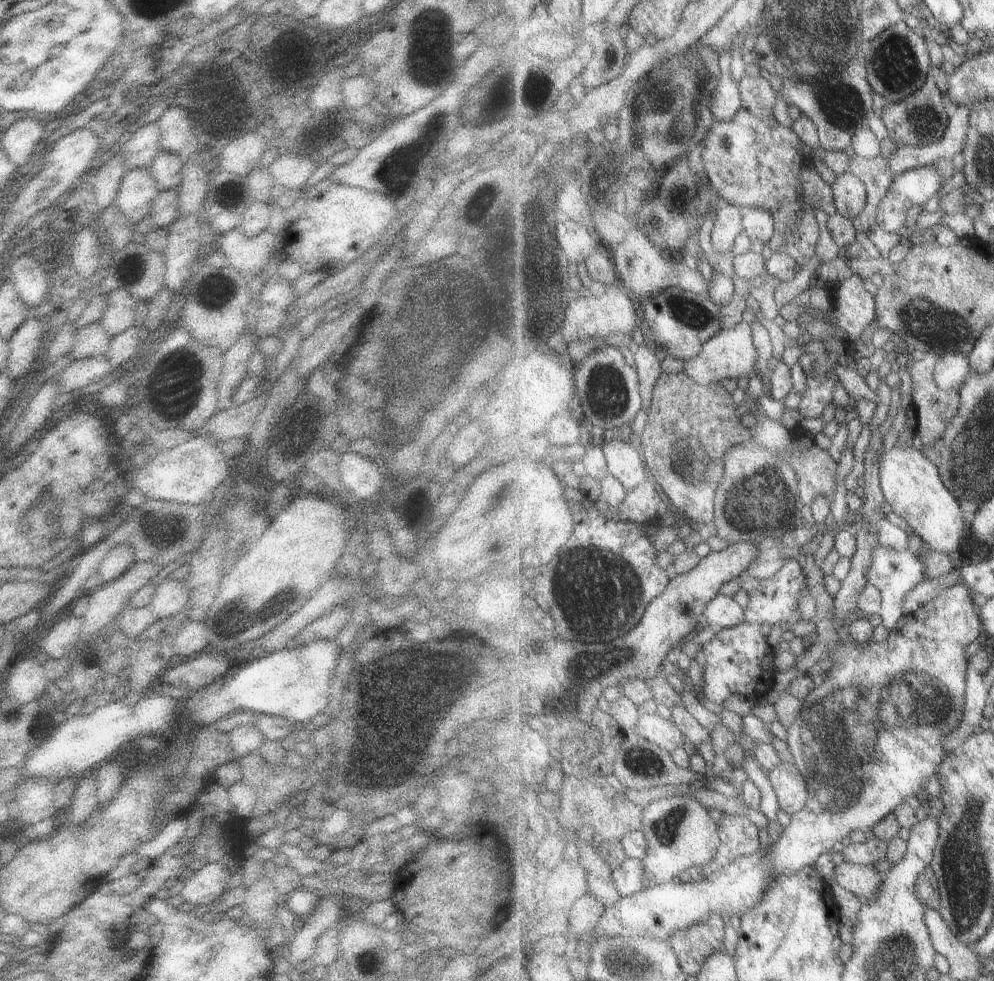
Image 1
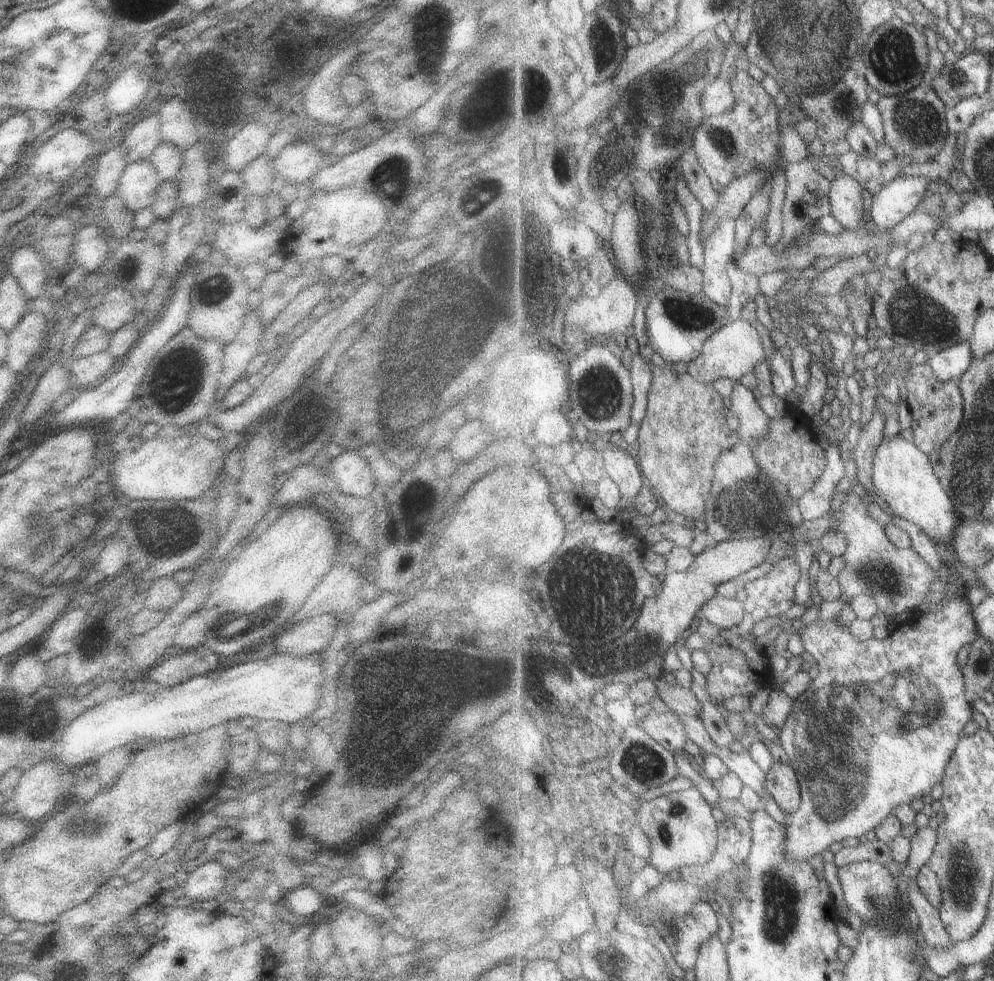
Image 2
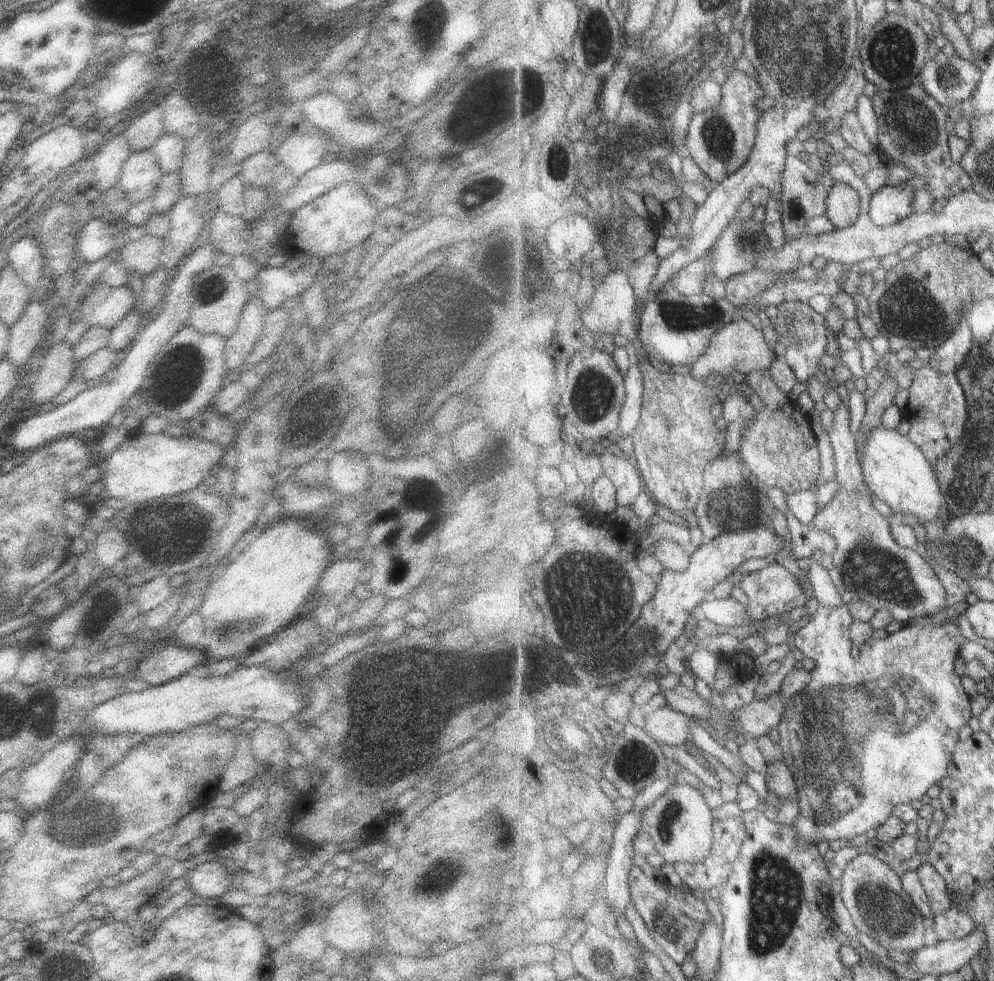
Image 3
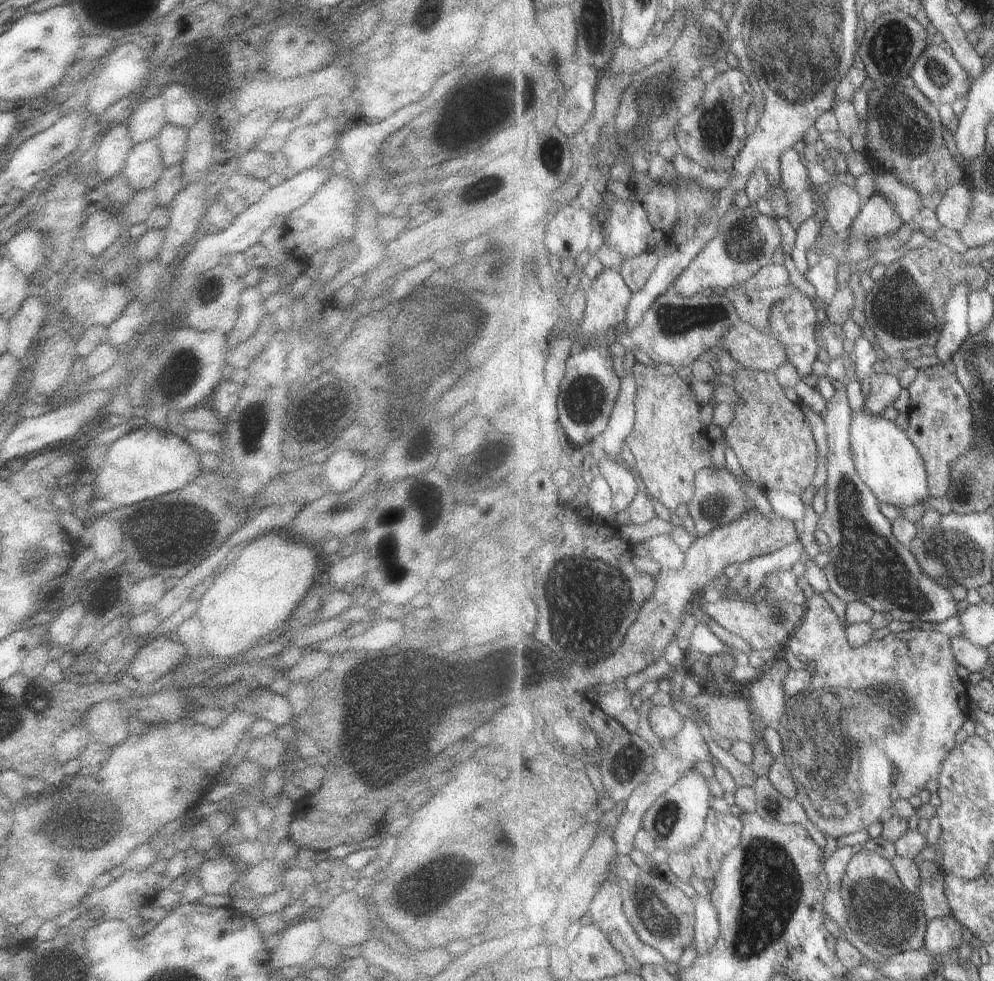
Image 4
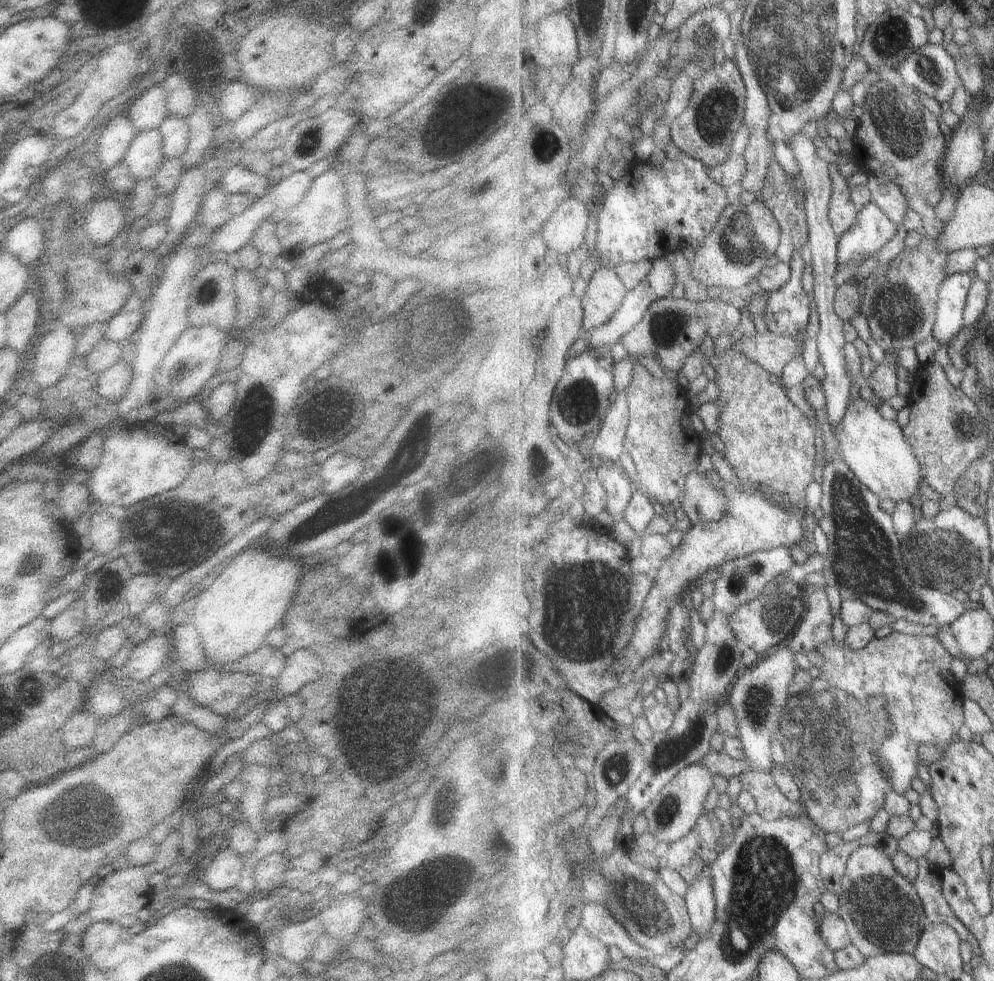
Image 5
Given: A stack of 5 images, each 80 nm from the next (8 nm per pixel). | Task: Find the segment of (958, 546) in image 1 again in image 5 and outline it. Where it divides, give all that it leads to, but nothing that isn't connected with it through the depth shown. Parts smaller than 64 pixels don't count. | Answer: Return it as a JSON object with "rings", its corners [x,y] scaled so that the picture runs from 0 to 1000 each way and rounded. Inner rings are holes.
{"rings":[[[864,406],[856,409],[851,426],[848,427],[844,435],[838,435],[840,446],[843,449],[844,463],[852,470],[856,479],[864,486],[864,489],[875,497],[886,510],[896,509],[901,513],[913,511],[927,502],[927,491],[929,491],[928,473],[924,465],[920,462],[920,457],[912,449],[909,436],[906,436],[902,429],[891,428],[886,424],[884,415],[876,410],[871,410]]]}

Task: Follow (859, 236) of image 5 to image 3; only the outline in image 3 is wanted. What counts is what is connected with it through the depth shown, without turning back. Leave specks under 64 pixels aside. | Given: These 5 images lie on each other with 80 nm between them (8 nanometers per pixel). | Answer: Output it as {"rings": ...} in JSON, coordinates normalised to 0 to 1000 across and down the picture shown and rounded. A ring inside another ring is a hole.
{"rings":[[[890,189],[875,204],[874,223],[885,231],[896,230],[920,216],[921,201],[921,192],[912,189]]]}

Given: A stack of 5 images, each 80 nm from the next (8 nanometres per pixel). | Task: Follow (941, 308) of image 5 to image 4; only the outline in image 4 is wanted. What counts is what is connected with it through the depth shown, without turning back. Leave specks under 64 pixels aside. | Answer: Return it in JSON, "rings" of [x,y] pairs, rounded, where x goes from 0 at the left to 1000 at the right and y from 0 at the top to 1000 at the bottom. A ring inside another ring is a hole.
{"rings":[[[964,290],[958,293],[956,303],[953,305],[951,332],[941,353],[941,359],[949,373],[960,371],[962,359],[965,359],[973,349],[973,344],[978,340],[974,330],[974,302],[973,291]]]}

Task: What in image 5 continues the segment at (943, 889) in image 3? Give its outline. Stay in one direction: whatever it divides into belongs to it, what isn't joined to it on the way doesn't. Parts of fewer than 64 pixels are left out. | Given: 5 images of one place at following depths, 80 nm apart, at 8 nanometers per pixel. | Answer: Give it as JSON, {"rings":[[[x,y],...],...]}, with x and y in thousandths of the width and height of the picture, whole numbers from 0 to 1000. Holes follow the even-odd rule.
{"rings":[[[932,874],[924,875],[924,892],[920,902],[930,919],[932,933],[938,941],[956,942],[971,958],[977,949],[960,931],[948,909],[947,885],[939,883]]]}

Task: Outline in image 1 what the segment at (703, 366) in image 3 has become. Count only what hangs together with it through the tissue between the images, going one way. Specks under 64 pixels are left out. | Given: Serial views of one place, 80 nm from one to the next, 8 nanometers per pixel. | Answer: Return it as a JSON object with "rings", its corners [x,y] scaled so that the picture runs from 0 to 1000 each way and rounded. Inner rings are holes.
{"rings":[[[745,327],[739,334],[725,335],[723,340],[714,345],[705,356],[705,359],[688,369],[689,379],[704,392],[724,390],[731,386],[741,386],[760,380],[763,369],[763,355],[759,350],[758,331]]]}

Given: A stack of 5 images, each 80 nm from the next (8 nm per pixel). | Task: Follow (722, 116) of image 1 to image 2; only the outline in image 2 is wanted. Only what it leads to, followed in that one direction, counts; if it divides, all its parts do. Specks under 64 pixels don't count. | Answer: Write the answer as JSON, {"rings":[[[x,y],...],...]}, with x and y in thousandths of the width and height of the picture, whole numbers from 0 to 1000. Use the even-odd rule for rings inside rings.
{"rings":[[[736,75],[723,76],[707,94],[705,108],[711,119],[734,115],[740,107]]]}

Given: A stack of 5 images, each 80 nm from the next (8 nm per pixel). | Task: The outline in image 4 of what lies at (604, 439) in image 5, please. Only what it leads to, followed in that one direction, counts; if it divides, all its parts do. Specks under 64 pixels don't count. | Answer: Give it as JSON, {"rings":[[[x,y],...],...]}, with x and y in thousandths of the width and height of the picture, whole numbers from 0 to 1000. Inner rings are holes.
{"rings":[[[637,378],[626,384],[626,398],[623,401],[619,416],[614,422],[614,431],[609,437],[609,461],[623,463],[629,455],[631,445],[640,431],[640,406],[642,391]]]}

